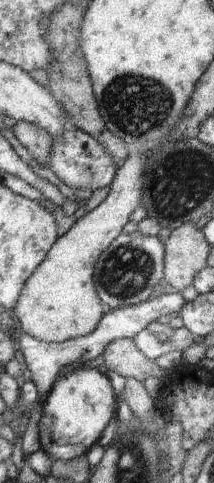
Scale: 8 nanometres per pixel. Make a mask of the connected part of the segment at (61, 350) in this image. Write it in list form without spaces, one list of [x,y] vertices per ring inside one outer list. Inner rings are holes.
[[[175,291],[171,294],[161,294],[159,297],[154,296],[137,305],[115,308],[115,310],[104,314],[99,325],[91,334],[61,343],[44,342],[43,340],[33,338],[31,334],[23,332],[22,329],[18,329],[17,333],[20,332],[21,335],[18,343],[20,348],[18,355],[24,368],[28,368],[32,373],[31,382],[33,382],[37,388],[39,394],[38,398],[45,399],[48,397],[55,380],[57,380],[57,376],[59,376],[65,368],[69,368],[69,366],[77,365],[81,362],[95,360],[103,354],[103,350],[106,350],[112,341],[118,339],[133,339],[141,330],[146,329],[151,322],[165,320],[166,318],[170,318],[173,312],[181,312],[181,308],[185,306],[186,302],[187,300],[185,300],[180,293]]]

